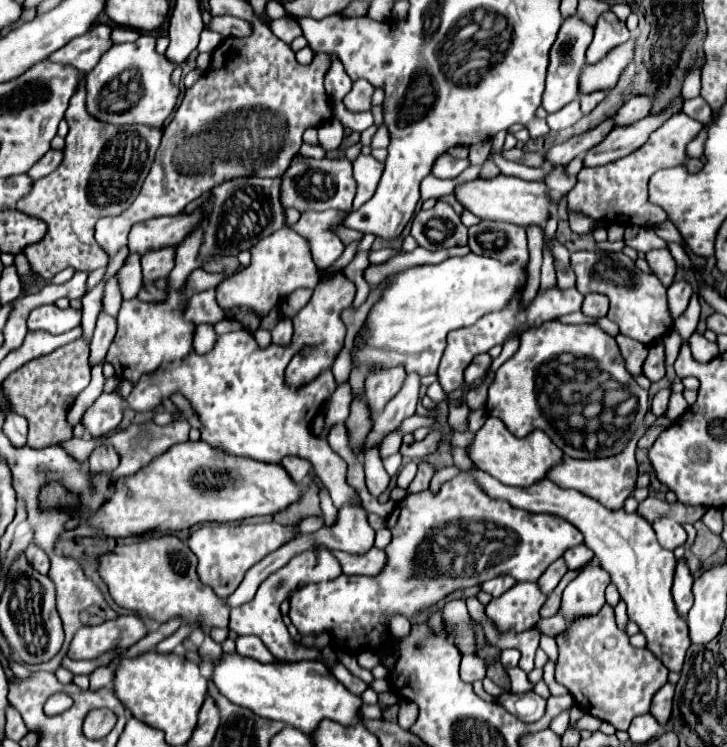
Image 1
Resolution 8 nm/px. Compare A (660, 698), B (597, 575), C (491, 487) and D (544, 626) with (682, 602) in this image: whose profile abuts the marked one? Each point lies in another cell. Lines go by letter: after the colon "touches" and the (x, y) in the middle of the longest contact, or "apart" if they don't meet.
A: apart
B: apart
C: touches (672, 596)
D: apart

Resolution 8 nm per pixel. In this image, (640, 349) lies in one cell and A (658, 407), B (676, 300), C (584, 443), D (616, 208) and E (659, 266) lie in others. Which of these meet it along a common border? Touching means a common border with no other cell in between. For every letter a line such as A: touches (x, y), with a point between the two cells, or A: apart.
A: apart
B: apart
C: touches (623, 358)
D: apart
E: apart

